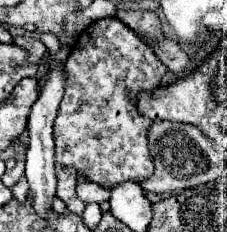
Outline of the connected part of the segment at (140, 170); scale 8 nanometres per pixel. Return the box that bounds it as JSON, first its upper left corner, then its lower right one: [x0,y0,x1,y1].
[54,17,168,189]

